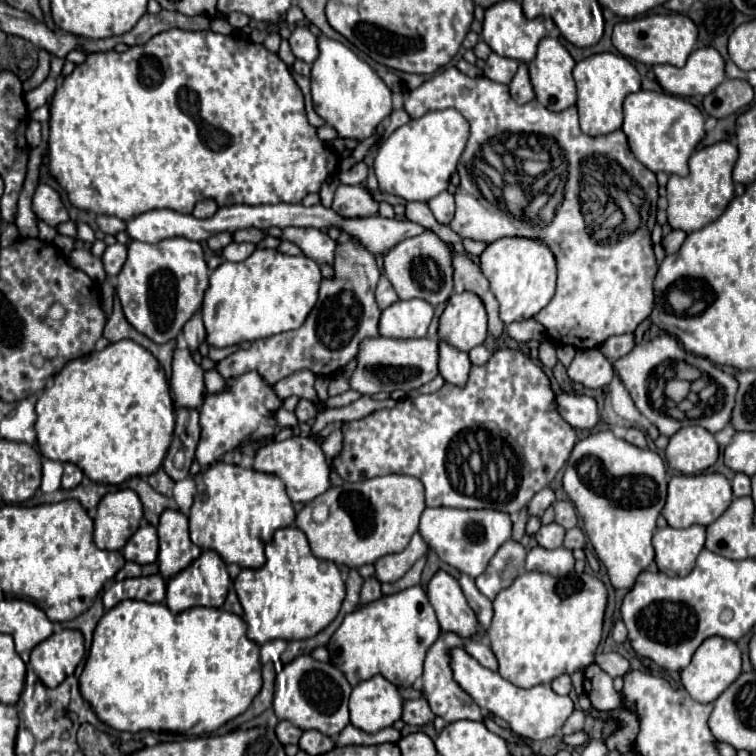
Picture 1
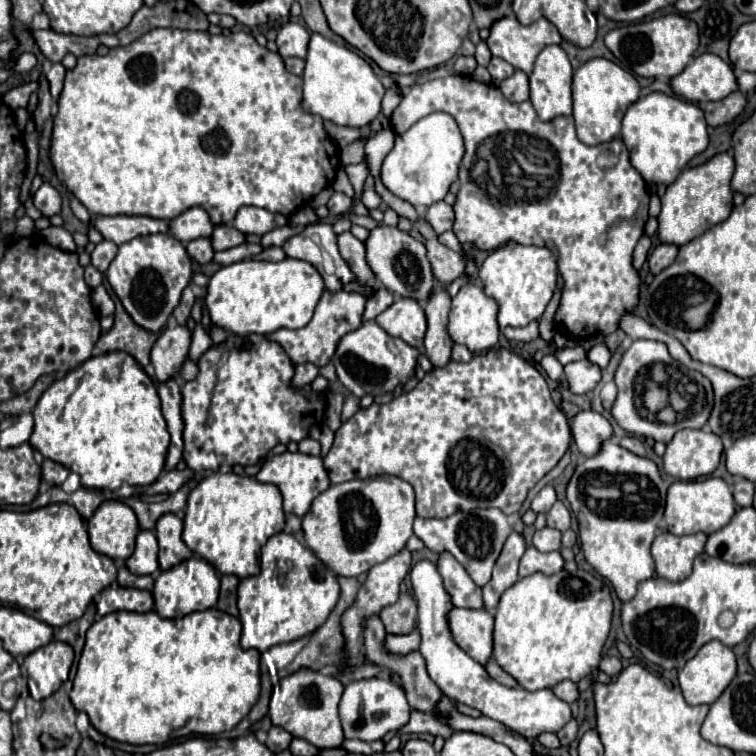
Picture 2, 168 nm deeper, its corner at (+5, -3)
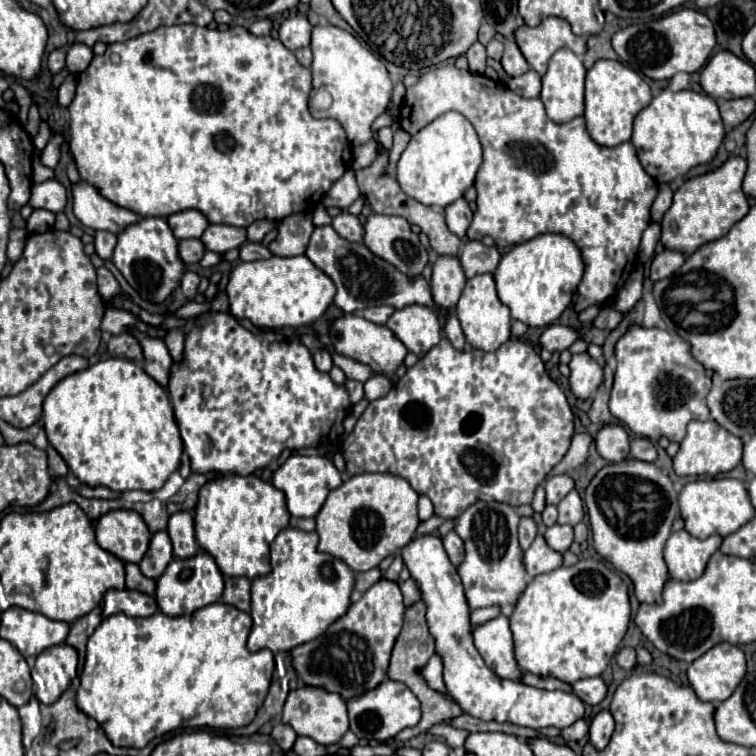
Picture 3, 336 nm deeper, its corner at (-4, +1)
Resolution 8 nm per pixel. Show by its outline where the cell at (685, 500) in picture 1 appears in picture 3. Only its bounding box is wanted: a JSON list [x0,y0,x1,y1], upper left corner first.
[679,478,755,538]

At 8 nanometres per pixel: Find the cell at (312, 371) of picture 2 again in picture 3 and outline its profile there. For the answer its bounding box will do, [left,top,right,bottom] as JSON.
[313,350,333,372]

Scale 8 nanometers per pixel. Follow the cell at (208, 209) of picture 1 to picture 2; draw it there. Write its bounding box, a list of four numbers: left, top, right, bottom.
[168,208,214,244]

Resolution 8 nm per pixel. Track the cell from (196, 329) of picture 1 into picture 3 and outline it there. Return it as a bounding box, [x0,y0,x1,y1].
[179,272,199,300]

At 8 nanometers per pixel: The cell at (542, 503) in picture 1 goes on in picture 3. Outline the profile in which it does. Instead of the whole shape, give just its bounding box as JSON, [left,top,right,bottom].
[545,474,573,504]

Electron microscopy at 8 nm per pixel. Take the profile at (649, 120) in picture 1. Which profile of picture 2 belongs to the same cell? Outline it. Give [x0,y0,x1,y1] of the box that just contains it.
[622,92,708,184]

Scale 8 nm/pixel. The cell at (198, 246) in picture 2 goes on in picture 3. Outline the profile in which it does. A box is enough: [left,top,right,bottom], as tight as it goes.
[179,240,205,264]

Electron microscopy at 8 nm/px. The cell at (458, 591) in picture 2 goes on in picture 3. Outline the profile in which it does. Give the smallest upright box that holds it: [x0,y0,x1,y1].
[443,530,465,566]

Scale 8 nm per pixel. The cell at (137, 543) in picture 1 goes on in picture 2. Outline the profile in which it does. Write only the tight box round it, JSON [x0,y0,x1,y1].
[126,530,158,576]

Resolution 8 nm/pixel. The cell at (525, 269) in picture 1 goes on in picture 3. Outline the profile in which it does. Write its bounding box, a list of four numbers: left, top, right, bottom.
[493,234,583,326]

